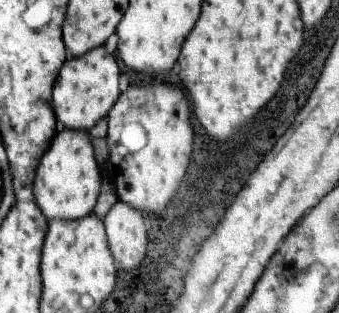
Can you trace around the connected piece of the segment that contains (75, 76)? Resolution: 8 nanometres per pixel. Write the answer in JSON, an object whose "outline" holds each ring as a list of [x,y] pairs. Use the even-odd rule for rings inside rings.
{"outline":[[[104,45],[94,47],[88,50],[80,57],[68,56],[63,65],[58,69],[57,78],[52,89],[52,110],[56,119],[56,132],[62,129],[81,130],[88,132],[92,126],[101,118],[105,118],[106,113],[112,108],[120,92],[118,91],[118,77],[120,73],[116,60],[112,54],[104,49]]]}

